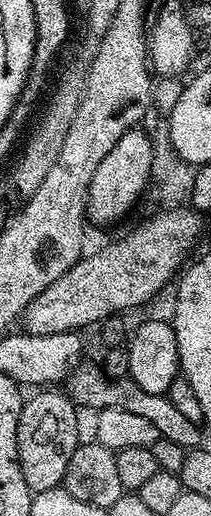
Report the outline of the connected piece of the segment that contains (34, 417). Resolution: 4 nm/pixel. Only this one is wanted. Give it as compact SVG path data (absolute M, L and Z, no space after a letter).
M40 389L28 395L18 417L18 461L26 485L33 491L45 491L61 486L66 477L66 465L74 457L74 449L82 442L80 423L76 420L78 408L60 389Z

